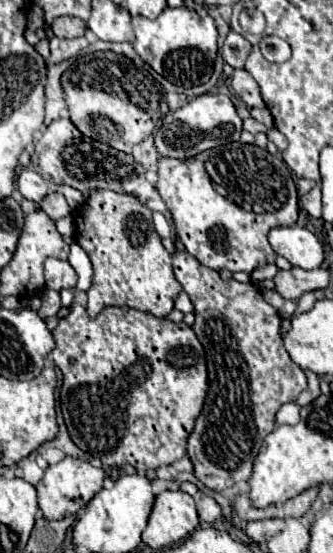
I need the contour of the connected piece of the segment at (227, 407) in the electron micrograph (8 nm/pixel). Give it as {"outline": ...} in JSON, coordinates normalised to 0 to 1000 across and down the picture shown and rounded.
{"outline":[[[526,421],[520,436],[526,436],[520,490],[586,555],[580,599],[616,631],[622,696],[628,696],[610,743],[592,754],[586,776],[562,797],[562,823],[586,844],[586,863],[622,884],[670,888],[718,870],[748,870],[748,855],[760,848],[760,826],[772,826],[784,797],[826,776],[826,747],[838,743],[844,732],[886,725],[898,711],[922,703],[922,682],[904,671],[904,664],[886,660],[874,646],[856,638],[844,570],[820,552],[808,552],[790,541],[784,526],[754,512],[718,512],[706,505],[670,508],[646,486],[628,486],[604,479],[586,465],[574,465]]]}

